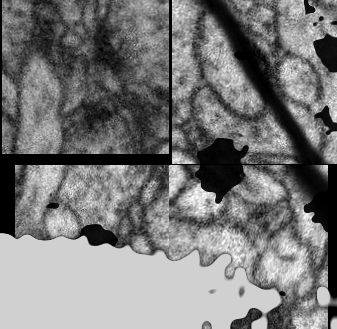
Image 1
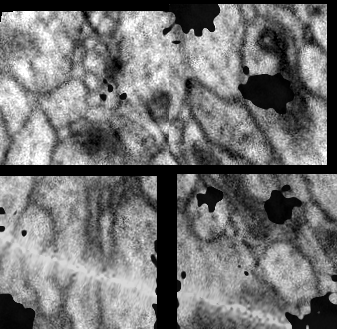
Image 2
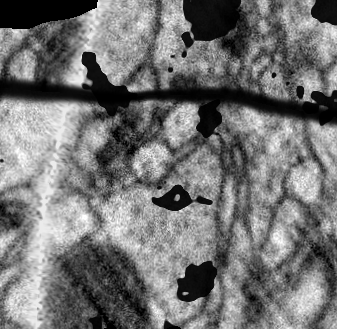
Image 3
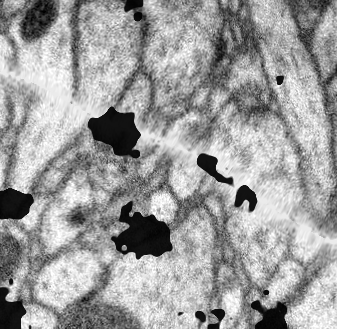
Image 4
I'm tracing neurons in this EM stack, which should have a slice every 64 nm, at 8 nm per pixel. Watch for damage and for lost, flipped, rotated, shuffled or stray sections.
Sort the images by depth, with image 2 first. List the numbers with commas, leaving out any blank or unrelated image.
2, 3, 1, 4

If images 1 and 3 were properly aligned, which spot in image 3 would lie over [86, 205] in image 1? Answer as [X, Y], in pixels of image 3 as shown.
[277, 160]

